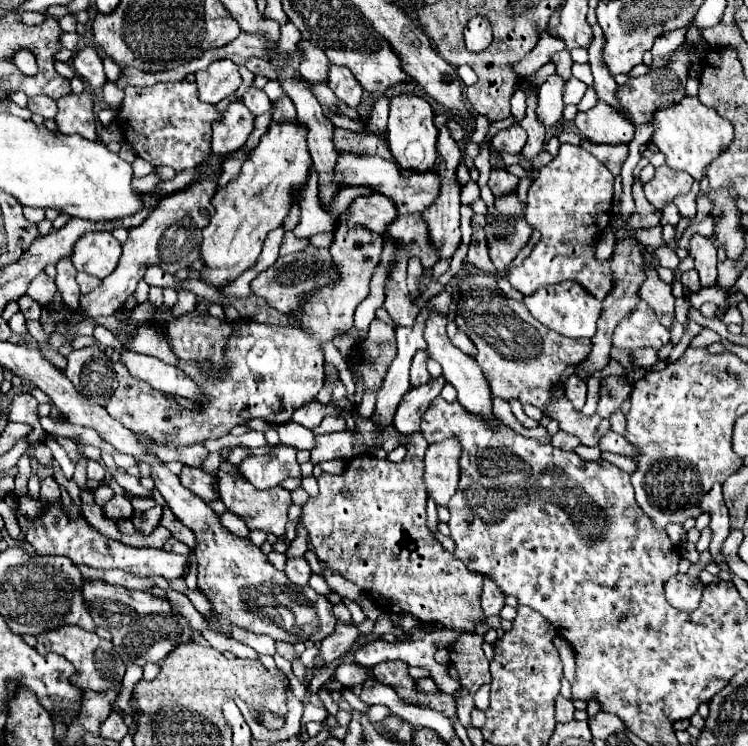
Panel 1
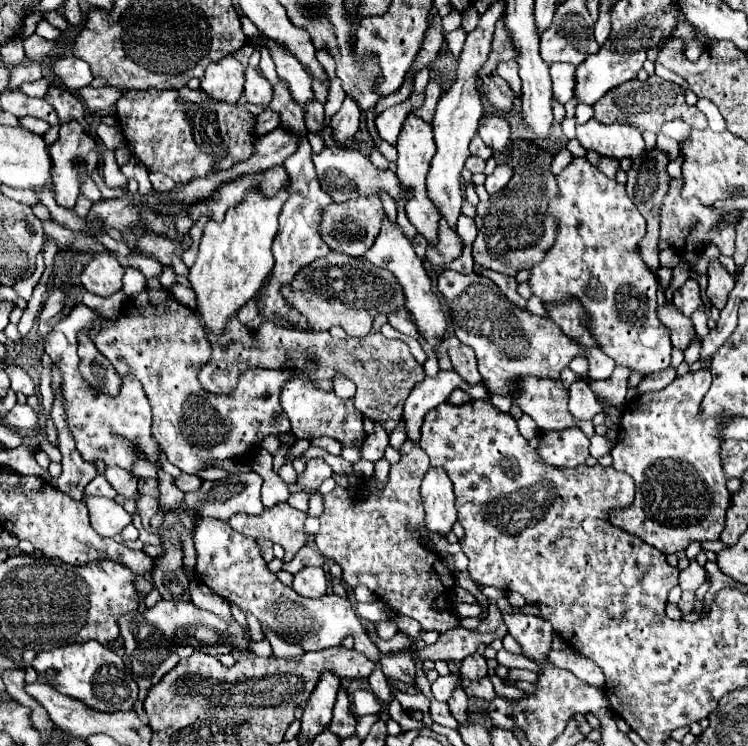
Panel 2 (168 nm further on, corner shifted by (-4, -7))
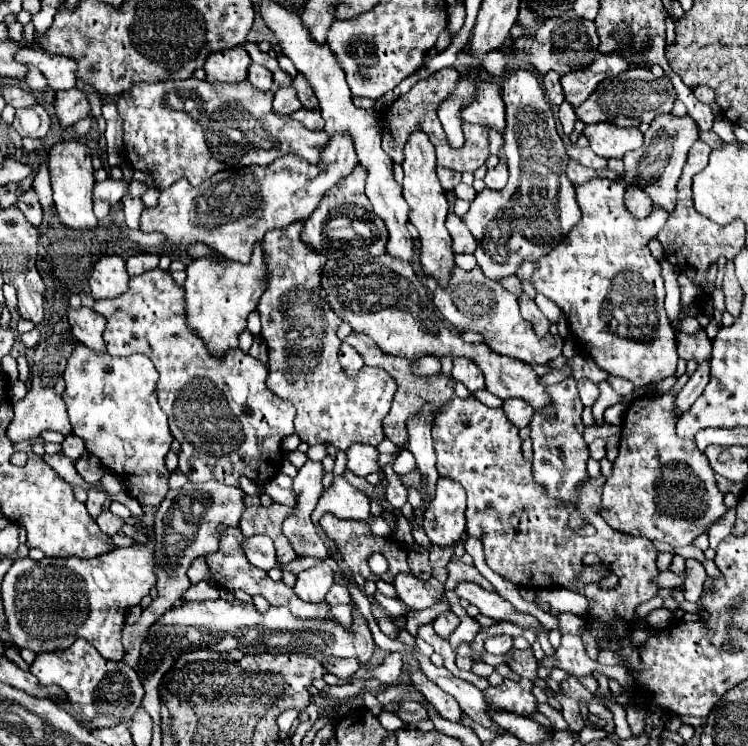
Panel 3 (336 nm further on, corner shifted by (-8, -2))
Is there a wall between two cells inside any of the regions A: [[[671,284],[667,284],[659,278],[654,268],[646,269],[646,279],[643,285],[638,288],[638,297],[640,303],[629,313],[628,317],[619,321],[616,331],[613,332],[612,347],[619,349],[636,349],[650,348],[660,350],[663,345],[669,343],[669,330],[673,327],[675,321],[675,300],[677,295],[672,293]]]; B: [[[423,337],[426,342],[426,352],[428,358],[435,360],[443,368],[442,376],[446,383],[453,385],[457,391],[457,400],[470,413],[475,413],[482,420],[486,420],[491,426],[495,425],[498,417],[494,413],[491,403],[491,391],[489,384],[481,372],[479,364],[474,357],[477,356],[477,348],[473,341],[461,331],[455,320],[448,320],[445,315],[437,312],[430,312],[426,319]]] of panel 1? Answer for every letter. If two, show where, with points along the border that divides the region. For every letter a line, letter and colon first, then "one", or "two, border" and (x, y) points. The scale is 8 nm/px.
A: two, border (640, 300), (642, 299), (648, 305), (656, 314), (657, 319), (668, 330)
B: two, border (448, 320), (445, 325), (448, 339), (455, 346), (473, 357)

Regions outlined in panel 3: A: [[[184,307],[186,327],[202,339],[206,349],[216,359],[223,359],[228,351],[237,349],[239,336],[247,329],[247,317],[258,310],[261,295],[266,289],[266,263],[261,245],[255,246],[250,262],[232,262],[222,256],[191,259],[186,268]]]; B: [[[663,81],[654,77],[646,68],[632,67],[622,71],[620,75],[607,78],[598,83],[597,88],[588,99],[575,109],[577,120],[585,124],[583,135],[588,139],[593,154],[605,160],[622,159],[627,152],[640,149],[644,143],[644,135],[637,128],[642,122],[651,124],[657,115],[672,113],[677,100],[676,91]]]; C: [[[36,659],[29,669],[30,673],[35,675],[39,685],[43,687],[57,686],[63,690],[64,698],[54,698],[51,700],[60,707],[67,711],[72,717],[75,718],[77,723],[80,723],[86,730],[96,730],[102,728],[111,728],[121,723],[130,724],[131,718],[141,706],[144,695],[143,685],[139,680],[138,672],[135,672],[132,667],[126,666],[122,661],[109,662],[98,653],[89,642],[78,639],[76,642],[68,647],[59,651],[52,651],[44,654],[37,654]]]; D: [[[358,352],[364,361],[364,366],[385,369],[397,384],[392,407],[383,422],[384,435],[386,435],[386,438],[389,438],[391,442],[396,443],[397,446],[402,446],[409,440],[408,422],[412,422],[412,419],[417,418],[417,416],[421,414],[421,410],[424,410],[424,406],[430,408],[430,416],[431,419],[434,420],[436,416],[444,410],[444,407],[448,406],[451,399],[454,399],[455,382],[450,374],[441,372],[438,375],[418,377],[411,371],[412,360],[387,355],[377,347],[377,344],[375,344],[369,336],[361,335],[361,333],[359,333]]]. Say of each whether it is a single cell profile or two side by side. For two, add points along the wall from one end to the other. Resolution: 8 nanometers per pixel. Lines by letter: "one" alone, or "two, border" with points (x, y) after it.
A: one
B: two, border (585, 125), (595, 122), (608, 122), (616, 126), (636, 127)
C: one
D: one

